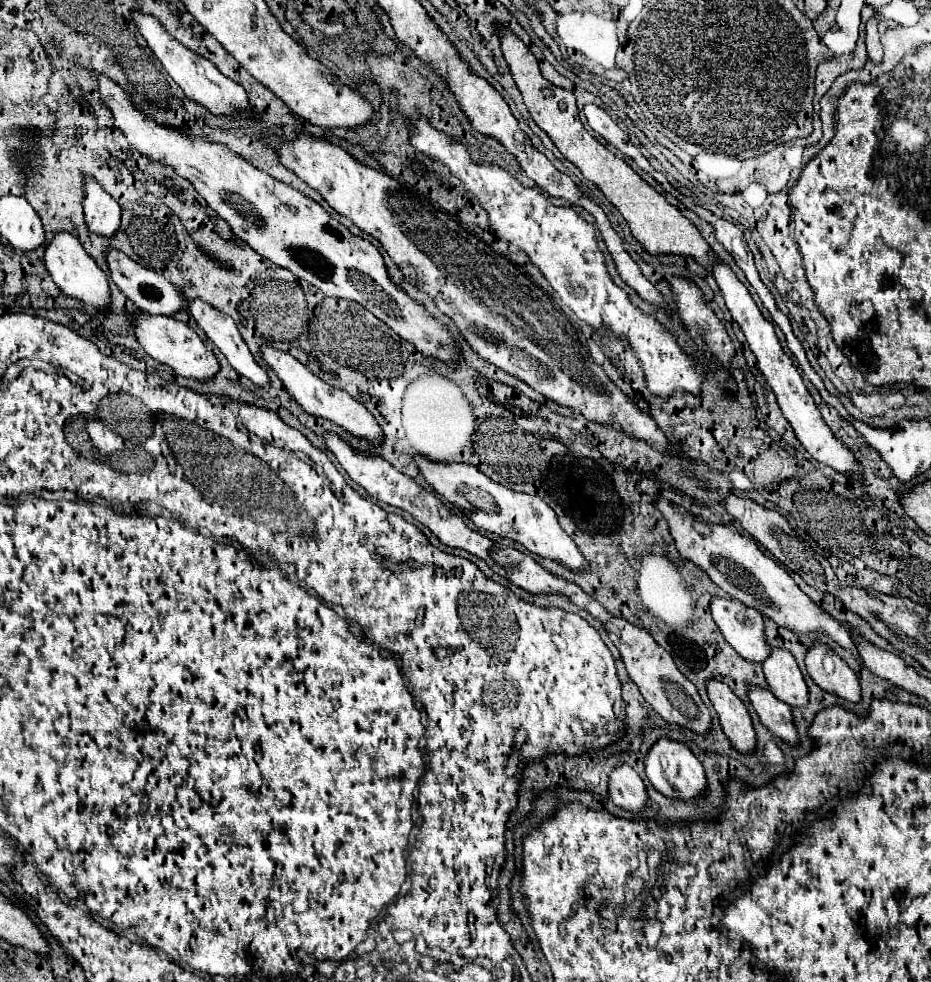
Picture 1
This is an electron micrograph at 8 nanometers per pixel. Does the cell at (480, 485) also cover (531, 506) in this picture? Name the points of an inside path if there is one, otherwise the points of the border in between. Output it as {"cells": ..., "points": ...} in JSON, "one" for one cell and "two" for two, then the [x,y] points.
{"cells":"one","points":[[498,494]]}

